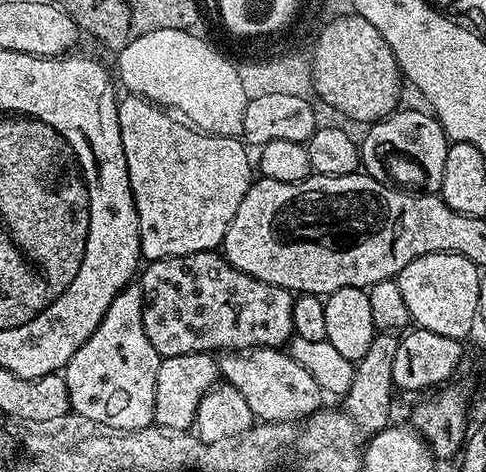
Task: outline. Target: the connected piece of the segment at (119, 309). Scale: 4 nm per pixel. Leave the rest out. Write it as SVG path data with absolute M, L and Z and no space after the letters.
M132 282L109 302L109 310L105 310L105 318L89 334L89 338L69 358L67 367L62 369L63 381L69 390L71 412L99 422L102 426L112 427L115 432L131 432L141 430L155 424L155 395L157 394L157 370L160 356L153 350L153 342L145 334L143 321L143 286L142 283Z

